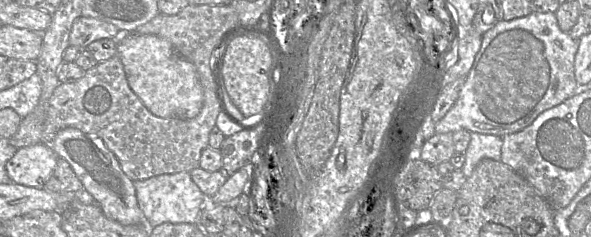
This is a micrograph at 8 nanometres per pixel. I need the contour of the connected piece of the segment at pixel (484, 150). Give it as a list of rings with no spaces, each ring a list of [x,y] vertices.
[[[471,133],[470,143],[465,151],[462,172],[468,178],[482,159],[501,159],[502,138],[500,136]]]

